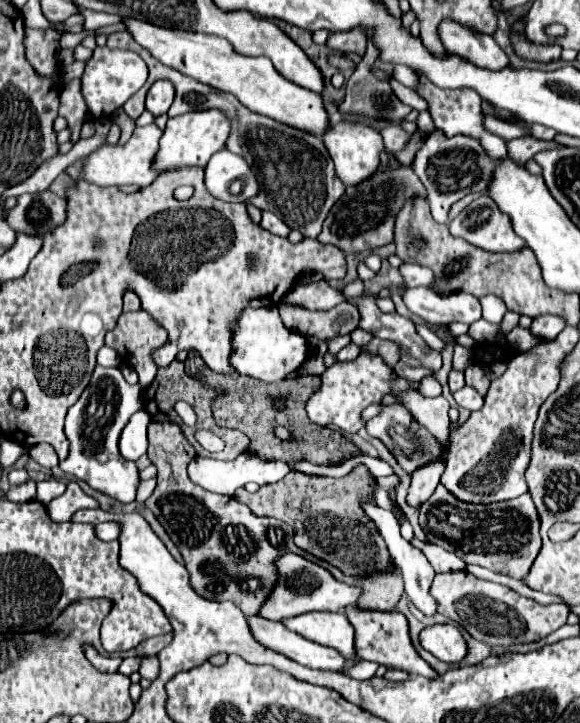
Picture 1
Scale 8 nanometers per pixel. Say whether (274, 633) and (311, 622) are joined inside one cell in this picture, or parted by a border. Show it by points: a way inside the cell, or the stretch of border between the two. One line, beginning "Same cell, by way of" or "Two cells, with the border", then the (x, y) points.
Two cells, with the border (280, 621), (292, 633), (303, 636), (308, 641), (316, 642), (321, 646), (338, 650), (346, 659), (351, 661)

